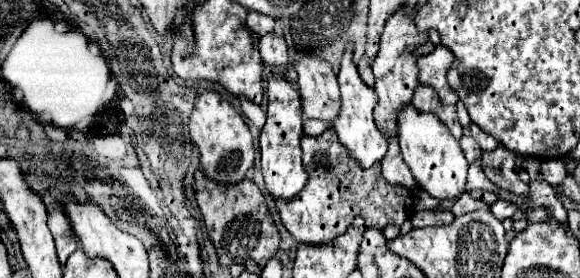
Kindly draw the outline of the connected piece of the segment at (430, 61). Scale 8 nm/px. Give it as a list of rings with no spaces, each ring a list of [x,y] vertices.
[[[438,45],[432,53],[422,55],[420,63],[418,63],[420,81],[436,87],[442,103],[446,103],[446,105],[458,101],[456,91],[446,81],[446,75],[448,75],[448,69],[452,67],[452,63],[454,63],[452,51],[448,51],[448,47],[444,47],[444,45]]]

